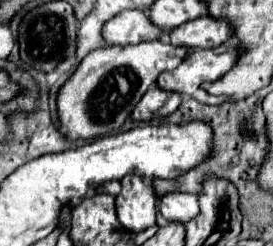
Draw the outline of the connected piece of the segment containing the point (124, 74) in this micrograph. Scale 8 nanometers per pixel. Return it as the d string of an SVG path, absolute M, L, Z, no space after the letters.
M160 40L140 42L124 48L104 46L90 52L56 94L58 122L66 128L66 138L70 142L90 142L94 138L104 138L106 134L118 134L142 94L146 94L150 84L156 82L158 74L164 70L174 70L184 56L186 48L162 44Z

